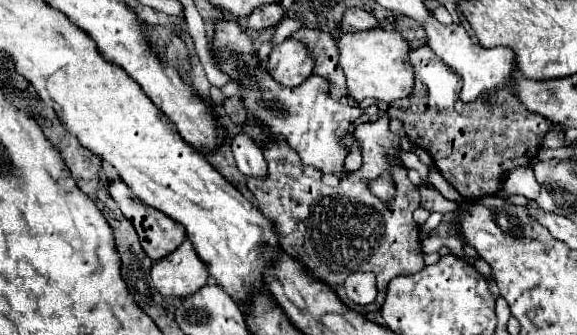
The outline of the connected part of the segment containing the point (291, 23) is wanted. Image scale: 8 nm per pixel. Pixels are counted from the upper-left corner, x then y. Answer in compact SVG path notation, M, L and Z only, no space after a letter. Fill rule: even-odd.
M285 18L279 26L277 26L277 30L275 30L275 38L271 40L273 44L279 44L279 42L283 42L285 38L289 38L297 28L301 28L303 26L303 22L301 20L297 20L297 18Z

